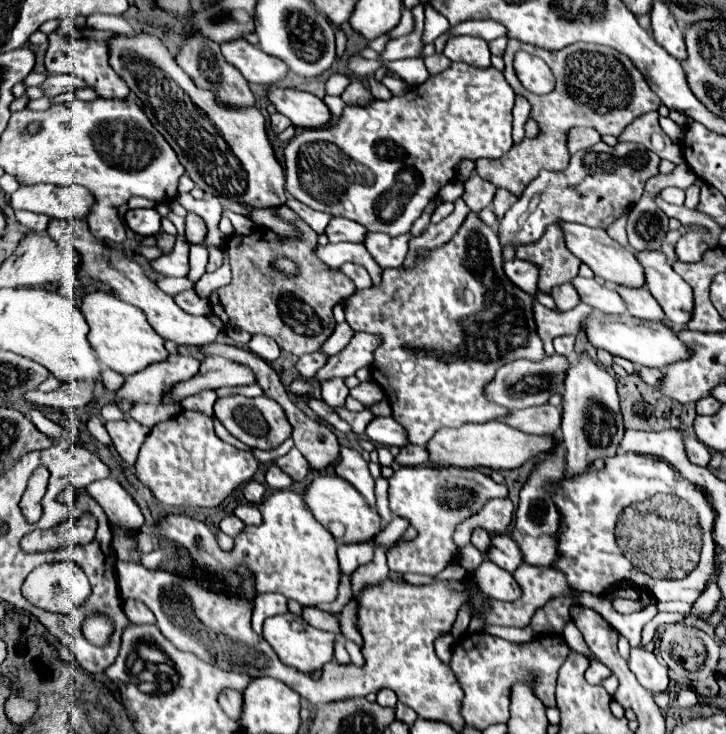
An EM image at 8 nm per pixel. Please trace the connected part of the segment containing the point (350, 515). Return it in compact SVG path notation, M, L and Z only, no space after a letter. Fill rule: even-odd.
M317 476L303 492L303 502L311 510L315 520L333 534L337 544L371 542L373 536L381 530L379 514L371 510L363 496L359 496L359 492L355 492L355 488L339 476Z

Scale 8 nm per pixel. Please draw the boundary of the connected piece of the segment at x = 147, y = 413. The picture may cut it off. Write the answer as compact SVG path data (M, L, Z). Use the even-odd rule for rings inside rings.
M135 406L129 412L129 416L147 428L153 428L157 422L169 420L171 416L177 416L181 410L181 406Z

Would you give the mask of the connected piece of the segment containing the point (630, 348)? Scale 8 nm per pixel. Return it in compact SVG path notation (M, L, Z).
M595 310L591 314L591 318L587 318L583 330L595 348L603 348L603 350L611 352L613 356L627 358L637 366L667 368L669 364L689 360L693 354L691 348L685 342L681 342L677 332L673 332L667 324L657 322L657 320L641 320L627 312L609 316L609 314L601 314L599 310Z

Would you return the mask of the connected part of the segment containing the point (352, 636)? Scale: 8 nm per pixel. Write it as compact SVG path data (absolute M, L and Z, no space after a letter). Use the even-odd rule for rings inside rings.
M351 598L343 610L339 614L333 614L337 620L339 620L339 626L341 626L341 634L347 638L347 640L353 640L359 648L363 648L363 638L361 638L361 632L357 628L357 602Z

